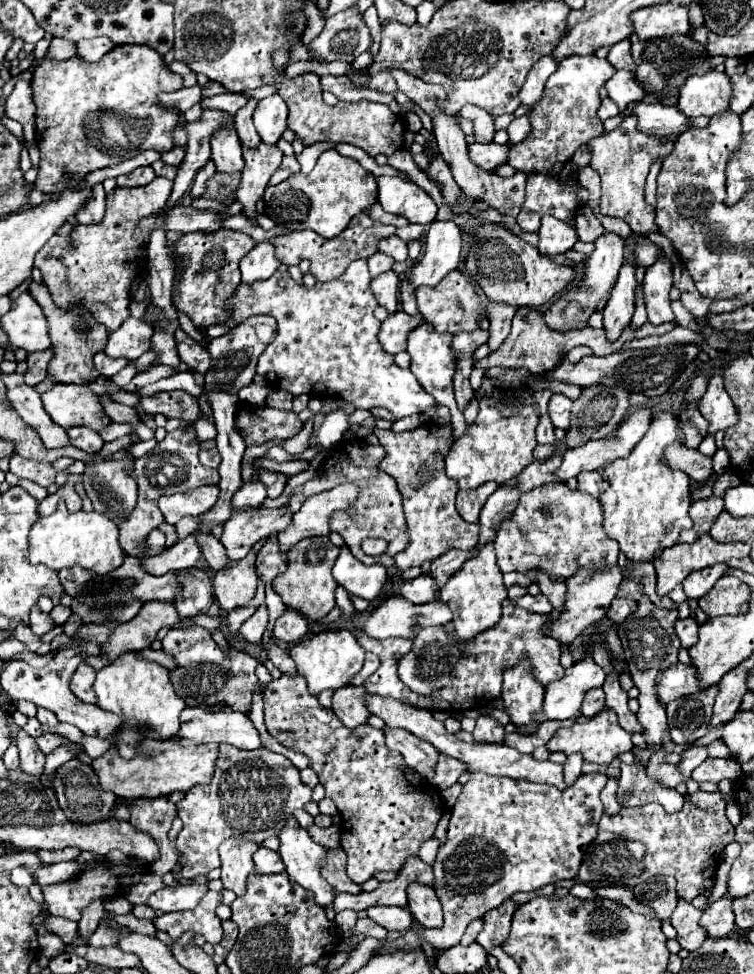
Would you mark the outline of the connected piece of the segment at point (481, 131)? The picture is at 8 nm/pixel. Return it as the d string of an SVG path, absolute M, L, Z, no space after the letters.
M465 105L461 109L461 117L467 117L475 123L475 139L481 143L489 143L493 139L493 117L475 105Z

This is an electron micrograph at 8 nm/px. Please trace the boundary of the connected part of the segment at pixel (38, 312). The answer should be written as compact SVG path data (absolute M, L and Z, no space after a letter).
M27 291L21 293L13 301L13 307L1 317L1 327L7 333L9 343L25 349L27 353L45 351L51 347L47 317Z

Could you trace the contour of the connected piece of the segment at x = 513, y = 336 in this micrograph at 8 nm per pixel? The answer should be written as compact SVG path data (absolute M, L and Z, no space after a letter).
M523 307L523 309L517 309L515 317L513 317L513 325L511 325L511 333L509 337L503 341L503 345L495 351L495 353L489 353L485 359L481 359L475 367L481 367L481 369L489 369L489 367L525 367L525 369L531 369L531 373L543 373L547 369L553 369L559 361L565 359L567 351L571 347L577 347L577 345L587 345L593 349L593 353L596 356L607 356L613 353L617 353L621 347L630 340L641 339L649 335L663 335L667 331L671 331L677 323L661 323L661 325L652 325L647 321L642 327L637 330L631 329L628 325L622 332L621 336L615 341L611 342L607 339L607 333L605 329L593 329L593 327L581 327L581 329L571 329L571 331L565 331L565 333L559 333L559 331L553 331L545 325L543 321L543 311L541 309L533 309L533 307Z

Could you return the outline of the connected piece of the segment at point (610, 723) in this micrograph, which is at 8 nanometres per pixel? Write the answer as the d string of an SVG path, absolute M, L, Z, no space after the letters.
M603 709L601 713L597 713L595 717L587 719L585 723L573 723L567 729L563 729L563 727L557 729L555 735L547 743L547 749L549 751L563 751L567 755L571 755L571 753L577 751L577 753L581 753L585 757L585 761L609 765L617 755L621 755L625 751L631 751L633 749L633 743L631 743L629 733L619 725L615 711Z

